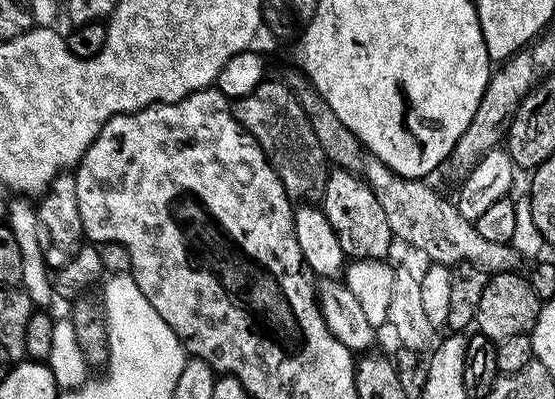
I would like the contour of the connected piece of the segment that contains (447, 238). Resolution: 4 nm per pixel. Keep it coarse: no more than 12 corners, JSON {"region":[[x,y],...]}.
{"region":[[368,156],[361,170],[392,238],[437,265],[518,270],[428,182]]}

